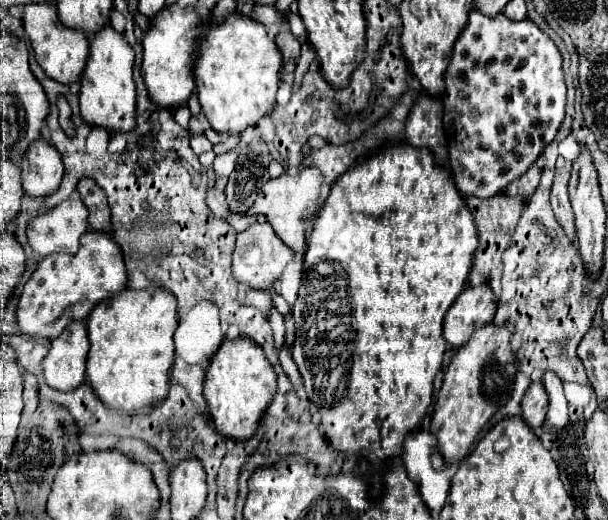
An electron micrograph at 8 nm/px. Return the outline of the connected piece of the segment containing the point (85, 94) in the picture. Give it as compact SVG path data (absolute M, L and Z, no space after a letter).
M105 26L93 36L89 62L79 92L81 118L89 126L105 128L113 134L131 132L137 126L137 88L133 80L133 62L133 48L125 42L123 34L115 32L111 26Z

